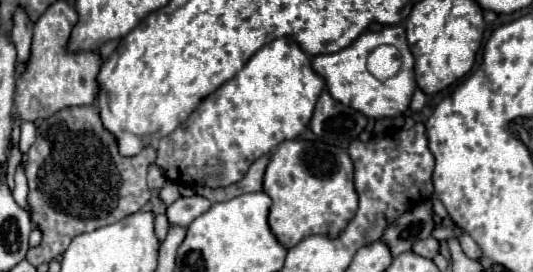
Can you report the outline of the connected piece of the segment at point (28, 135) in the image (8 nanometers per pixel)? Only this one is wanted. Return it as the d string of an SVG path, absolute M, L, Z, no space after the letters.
M25 121L21 125L21 141L19 141L19 149L21 149L23 155L29 151L33 141L35 141L35 124L31 121Z

